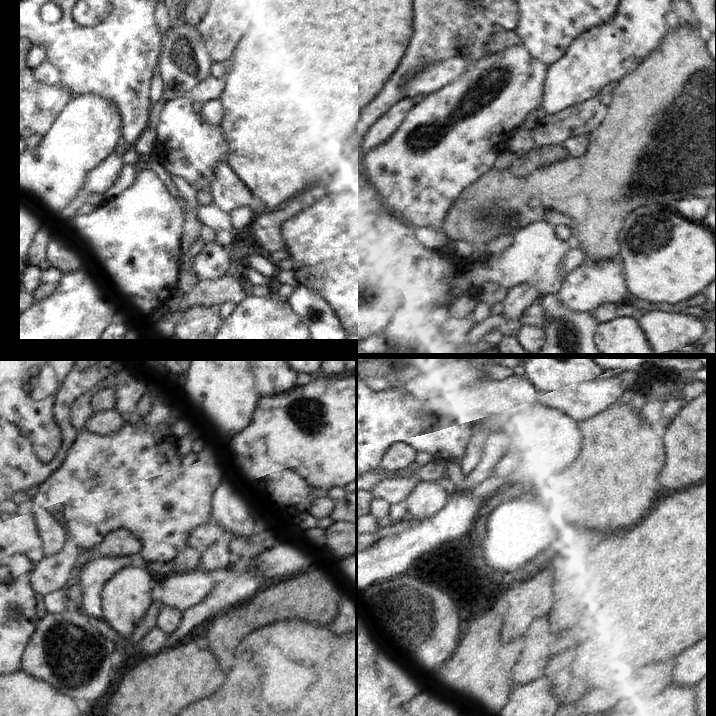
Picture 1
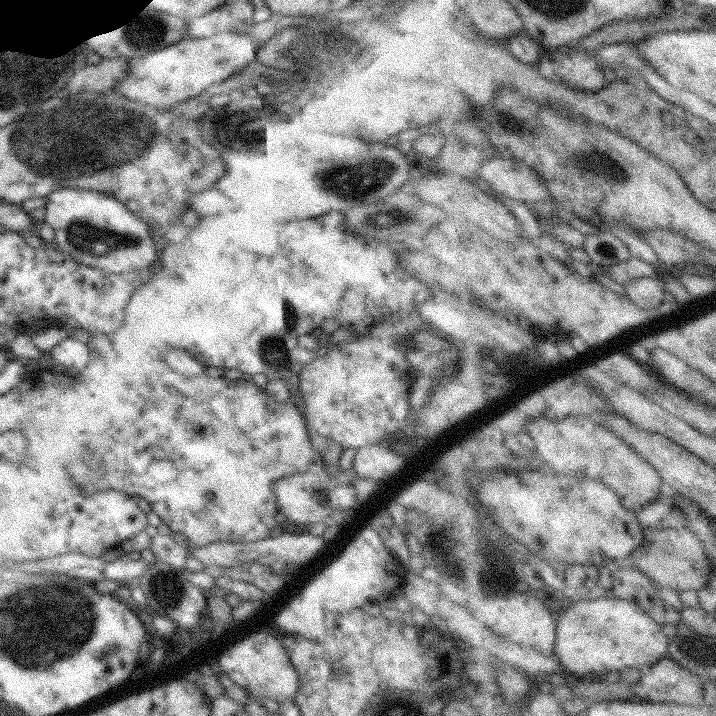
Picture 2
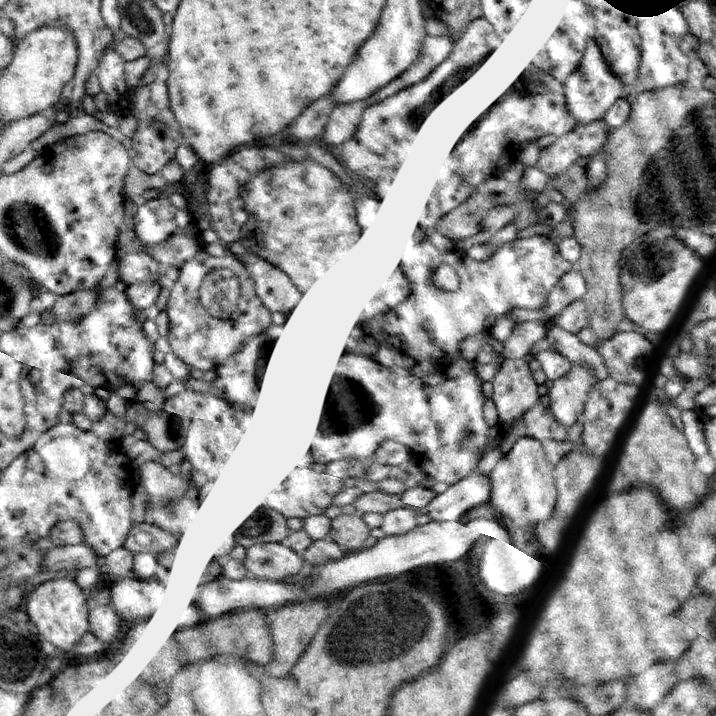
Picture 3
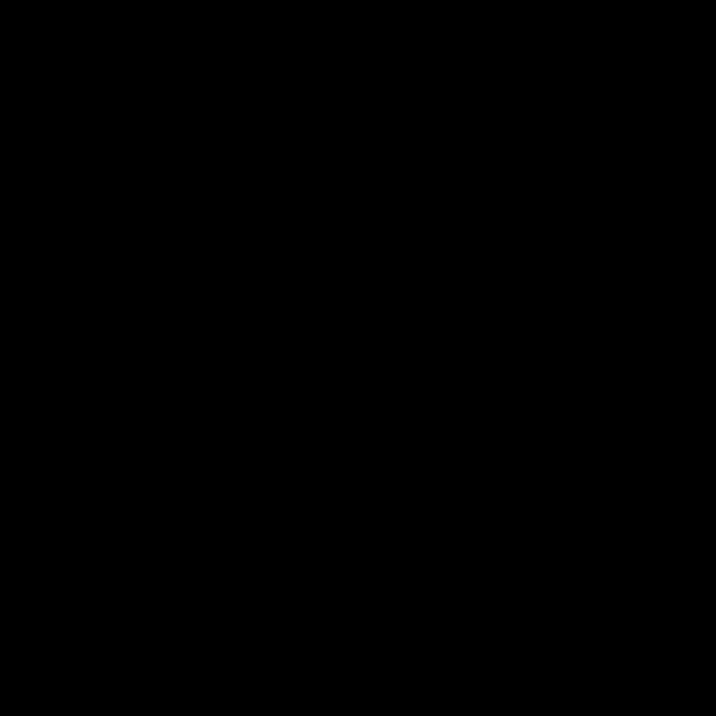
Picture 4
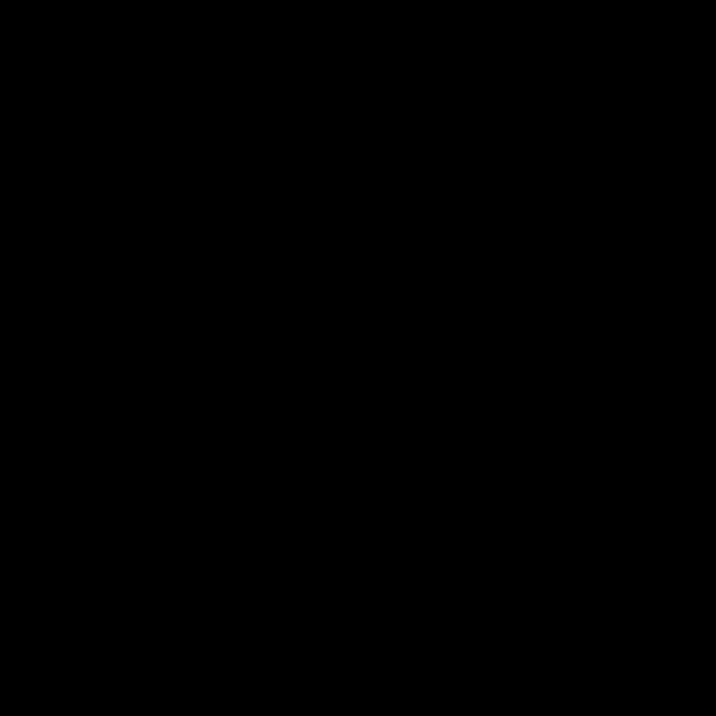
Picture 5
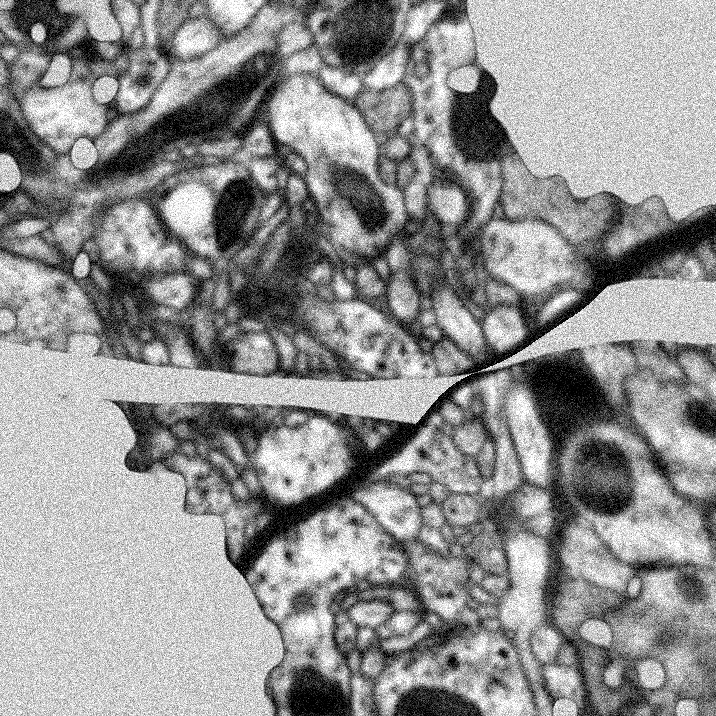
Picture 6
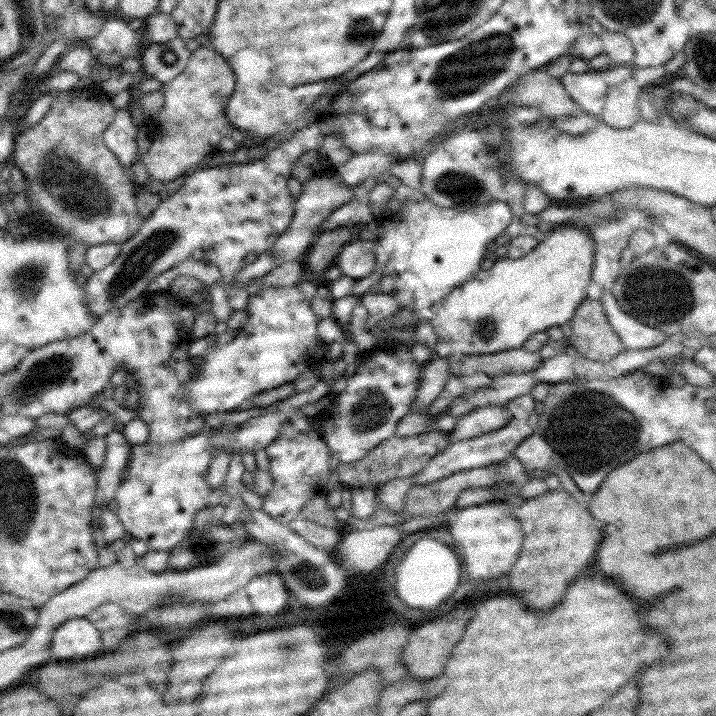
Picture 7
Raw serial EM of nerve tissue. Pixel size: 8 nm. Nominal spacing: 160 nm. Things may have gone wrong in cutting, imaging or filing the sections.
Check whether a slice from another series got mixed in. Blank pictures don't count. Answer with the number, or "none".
2

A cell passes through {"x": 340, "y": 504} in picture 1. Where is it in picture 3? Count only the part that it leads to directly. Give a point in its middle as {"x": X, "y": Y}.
{"x": 381, "y": 502}

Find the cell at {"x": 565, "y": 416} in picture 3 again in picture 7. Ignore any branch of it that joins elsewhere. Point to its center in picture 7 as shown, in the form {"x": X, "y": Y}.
{"x": 535, "y": 453}

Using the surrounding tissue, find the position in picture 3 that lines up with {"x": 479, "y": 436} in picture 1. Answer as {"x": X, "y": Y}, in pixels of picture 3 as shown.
{"x": 461, "y": 441}

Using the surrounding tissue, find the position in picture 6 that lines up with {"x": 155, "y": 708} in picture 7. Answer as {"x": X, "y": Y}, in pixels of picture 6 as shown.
{"x": 653, "y": 626}

